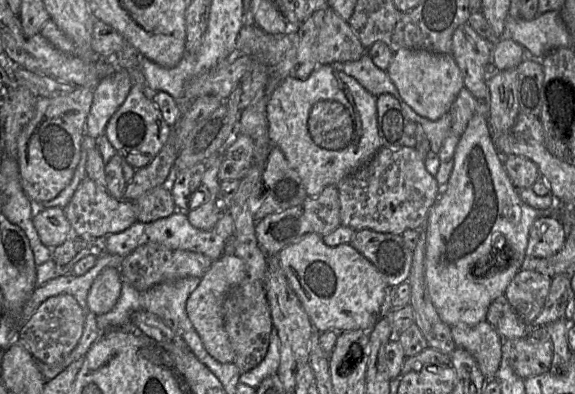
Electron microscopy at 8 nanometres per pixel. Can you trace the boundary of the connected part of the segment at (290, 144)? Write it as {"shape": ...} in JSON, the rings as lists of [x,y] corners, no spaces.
{"shape":[[[331,64],[318,65],[305,79],[286,77],[274,89],[266,106],[269,137],[298,172],[309,197],[317,197],[328,185],[337,186],[382,147],[376,98]]]}

